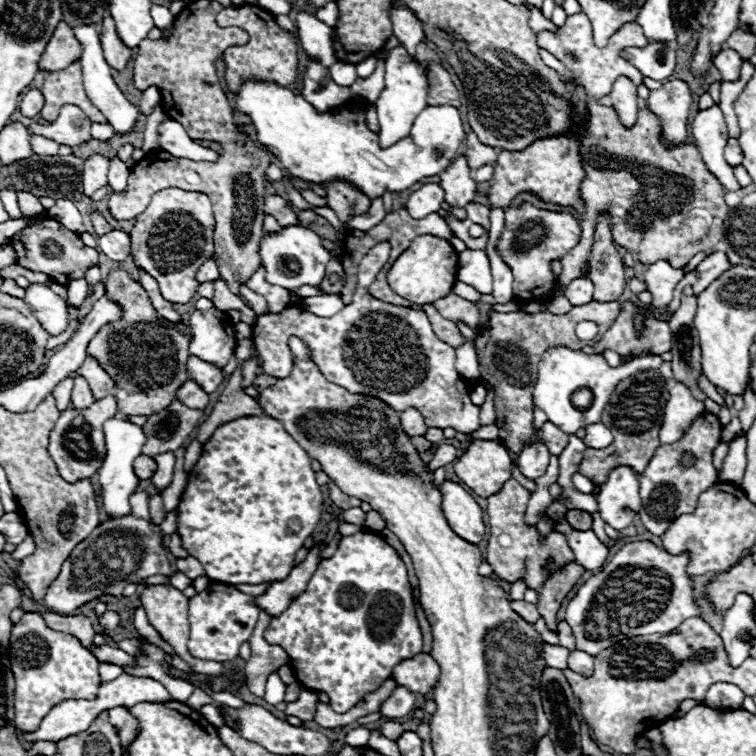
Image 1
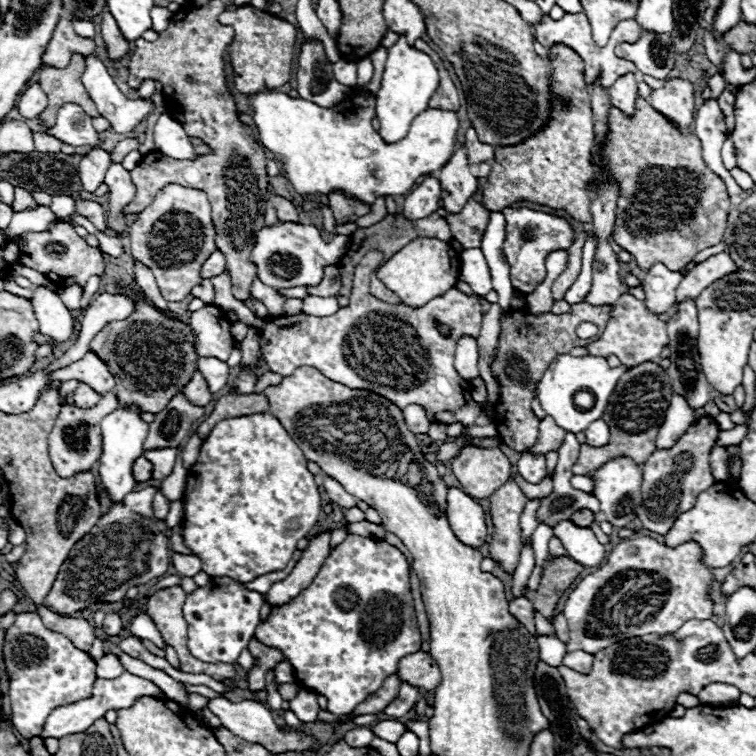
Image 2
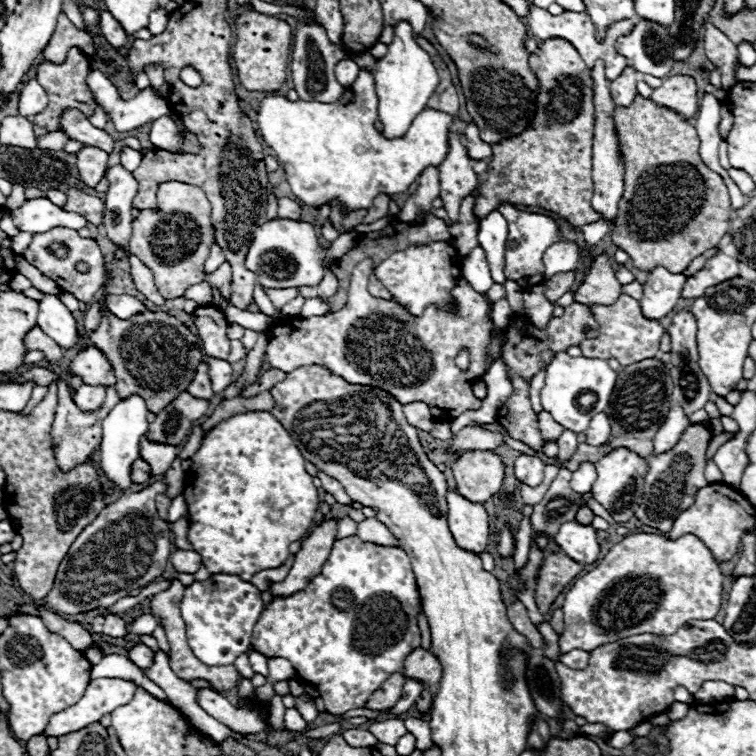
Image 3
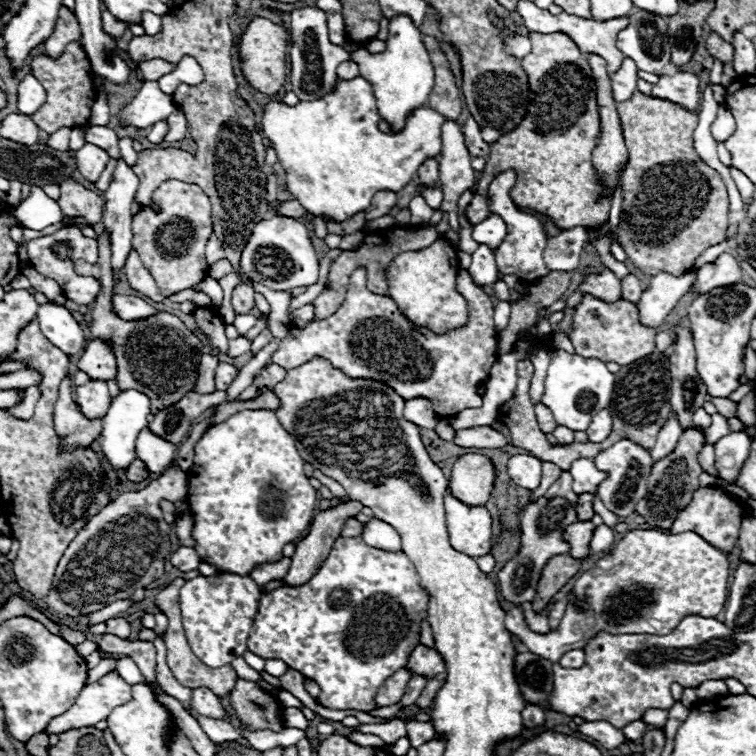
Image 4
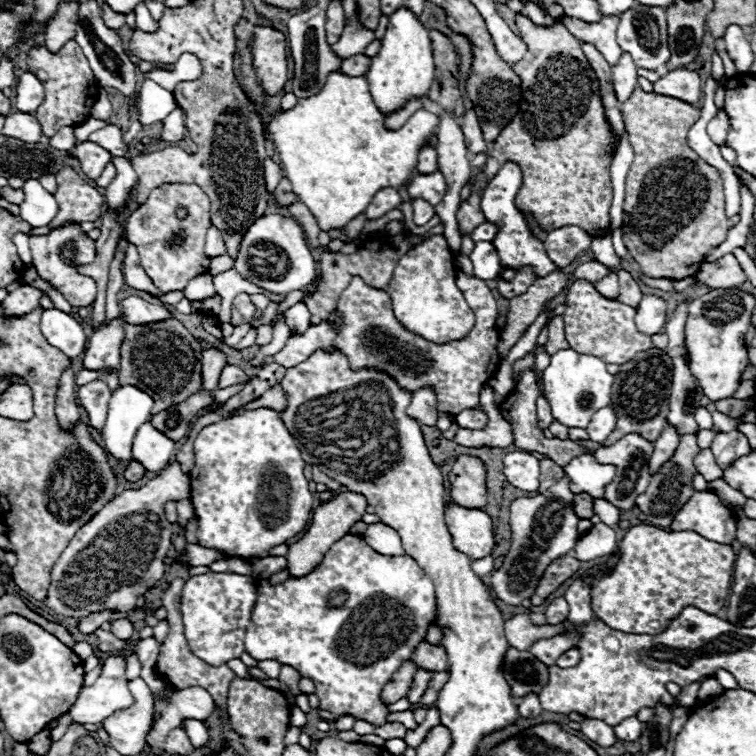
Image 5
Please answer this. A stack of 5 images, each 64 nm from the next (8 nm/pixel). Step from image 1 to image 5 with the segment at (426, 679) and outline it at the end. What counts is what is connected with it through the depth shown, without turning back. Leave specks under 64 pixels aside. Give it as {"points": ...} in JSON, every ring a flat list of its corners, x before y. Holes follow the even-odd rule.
{"points":[[428,642,418,644,418,648,414,648,410,658,418,666,418,670,428,670,428,672,444,672,444,670,448,670,448,660,446,660,444,648,432,646]]}

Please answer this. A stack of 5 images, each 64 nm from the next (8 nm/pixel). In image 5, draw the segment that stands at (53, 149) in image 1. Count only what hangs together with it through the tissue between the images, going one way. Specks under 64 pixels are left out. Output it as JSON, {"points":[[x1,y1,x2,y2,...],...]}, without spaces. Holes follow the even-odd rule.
{"points":[[60,128,52,138,50,138,50,146,58,148,58,150,72,150,74,148,74,128]]}

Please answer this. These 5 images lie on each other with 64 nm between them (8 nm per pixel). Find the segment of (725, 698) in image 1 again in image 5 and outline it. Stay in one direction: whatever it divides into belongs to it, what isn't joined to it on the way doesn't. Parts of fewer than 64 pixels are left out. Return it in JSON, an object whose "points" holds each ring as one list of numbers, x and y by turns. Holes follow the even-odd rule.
{"points":[[708,678,708,680,702,682,702,686,700,686,700,690,698,690,698,698,700,698,700,700,708,700,708,698,714,698,714,696,718,696,718,694,722,694,722,692,724,692,722,684,720,684,716,678]]}

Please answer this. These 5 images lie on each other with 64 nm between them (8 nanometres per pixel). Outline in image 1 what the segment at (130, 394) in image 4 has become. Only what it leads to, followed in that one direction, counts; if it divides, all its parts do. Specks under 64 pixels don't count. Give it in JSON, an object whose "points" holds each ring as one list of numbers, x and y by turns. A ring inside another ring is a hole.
{"points":[[110,418,104,422,104,436,106,436,106,458,102,468,98,470,98,478,100,478,100,486,102,486,102,504,104,510,108,514,108,518,122,518,128,516,130,508,130,496,134,494,134,490,138,488,138,476,134,474,134,458,138,458,142,454,142,446,146,442,146,436,142,432,140,426,130,424,122,418]]}

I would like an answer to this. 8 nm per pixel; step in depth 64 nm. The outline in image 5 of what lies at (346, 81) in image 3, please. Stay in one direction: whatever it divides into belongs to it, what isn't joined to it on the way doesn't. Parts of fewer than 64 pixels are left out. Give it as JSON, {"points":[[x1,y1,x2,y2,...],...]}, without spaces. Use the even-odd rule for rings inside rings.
{"points":[[356,54,356,56,348,58,348,60,344,60,342,66,340,66,340,70,342,70,342,74,346,74,346,76,362,76,362,74,368,70,368,62,370,62,368,56]]}

